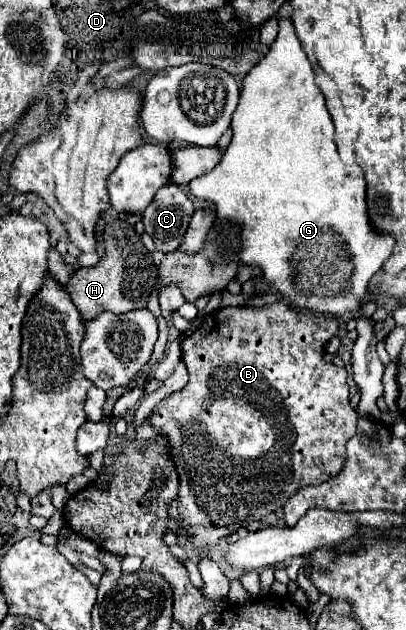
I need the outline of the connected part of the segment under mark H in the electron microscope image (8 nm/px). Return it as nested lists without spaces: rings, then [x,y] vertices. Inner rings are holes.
[[[117,220],[105,230],[105,256],[95,268],[81,268],[71,274],[67,292],[79,310],[83,322],[97,318],[97,314],[109,310],[113,314],[125,314],[129,310],[145,308],[147,298],[157,280],[157,266],[151,260],[151,254],[141,244],[141,238],[135,234],[133,226],[125,220]],[[127,266],[127,274],[125,274]]]

